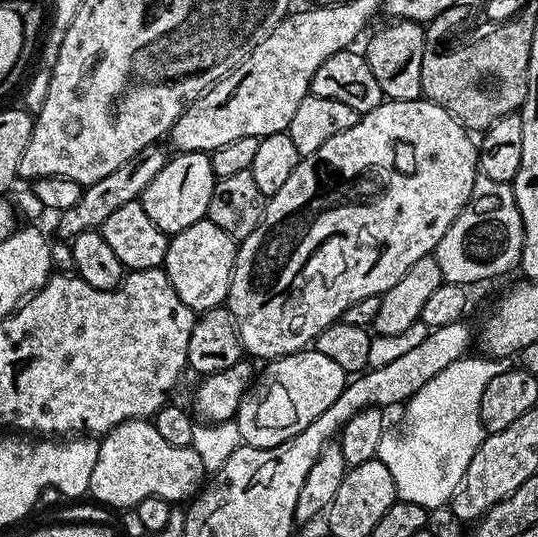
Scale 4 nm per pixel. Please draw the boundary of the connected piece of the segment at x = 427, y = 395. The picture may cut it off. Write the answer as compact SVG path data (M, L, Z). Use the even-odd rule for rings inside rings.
M472 357L460 358L442 372L438 372L434 380L427 381L414 397L408 399L404 427L401 430L389 429L378 444L376 457L382 464L386 464L386 468L390 468L390 476L394 476L396 485L396 497L401 502L422 504L430 512L436 512L439 506L447 507L451 503L454 488L458 488L466 468L470 465L470 460L474 460L474 452L478 452L485 440L486 431L480 419L482 393L490 380L506 372L510 364L507 359Z

